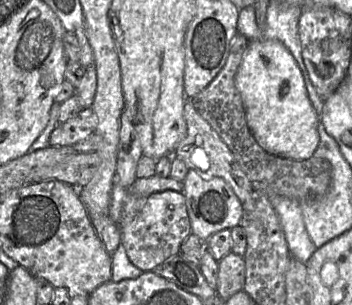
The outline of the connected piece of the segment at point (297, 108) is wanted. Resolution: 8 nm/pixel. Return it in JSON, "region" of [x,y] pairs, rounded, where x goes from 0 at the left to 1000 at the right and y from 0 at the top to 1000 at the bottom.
{"region":[[[790,131],[707,134],[668,246],[710,433],[764,505],[835,525],[889,511],[903,472],[903,384],[858,236],[824,167]]]}

